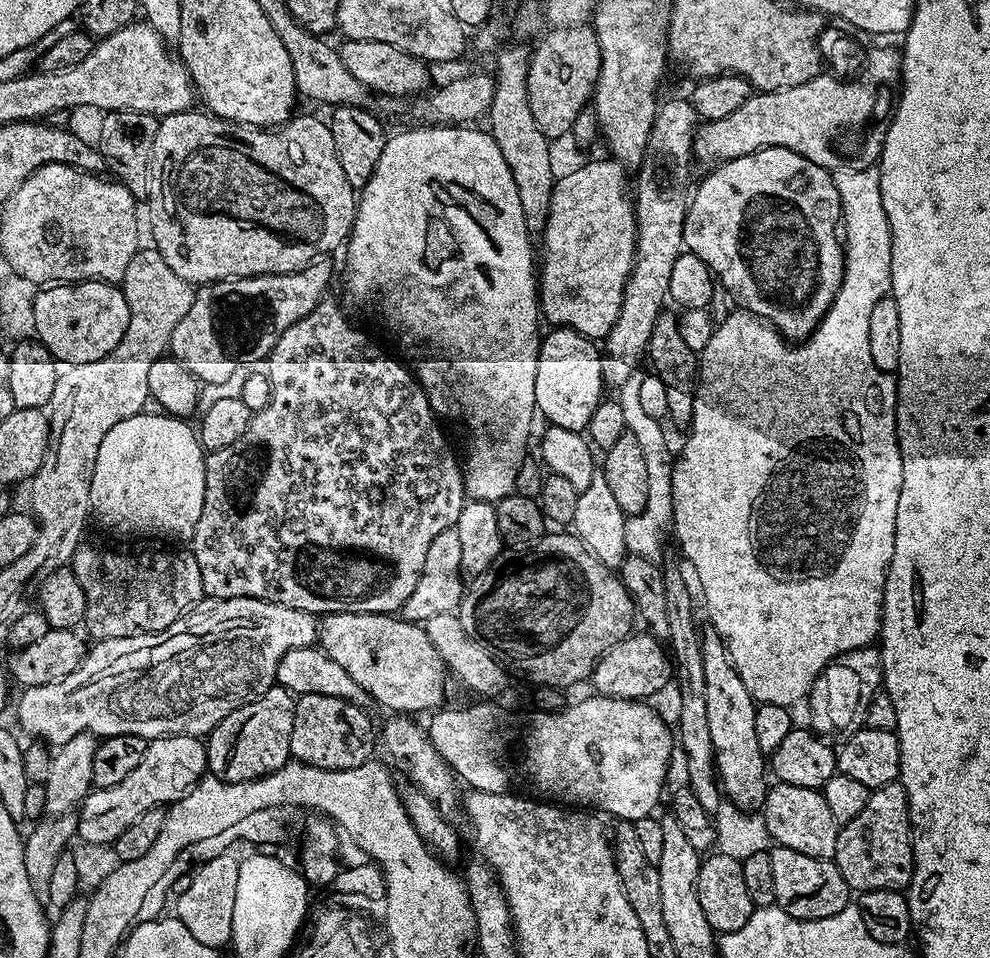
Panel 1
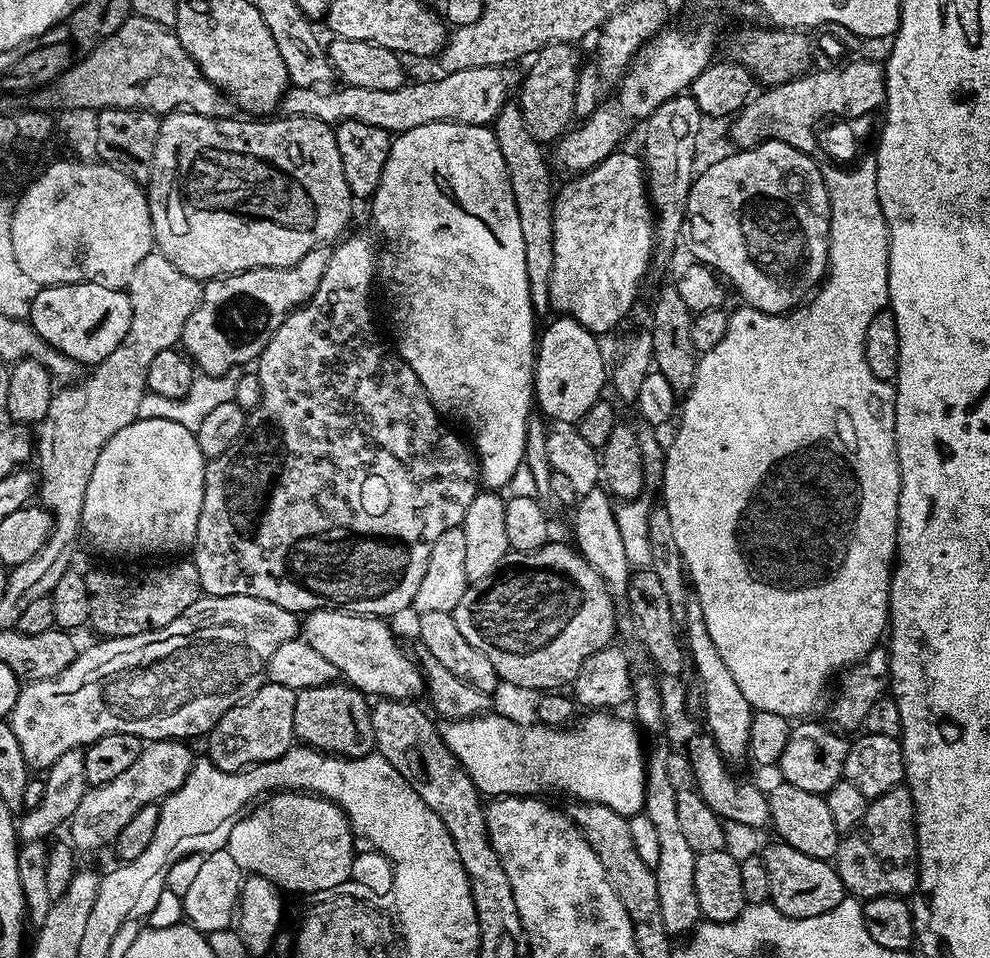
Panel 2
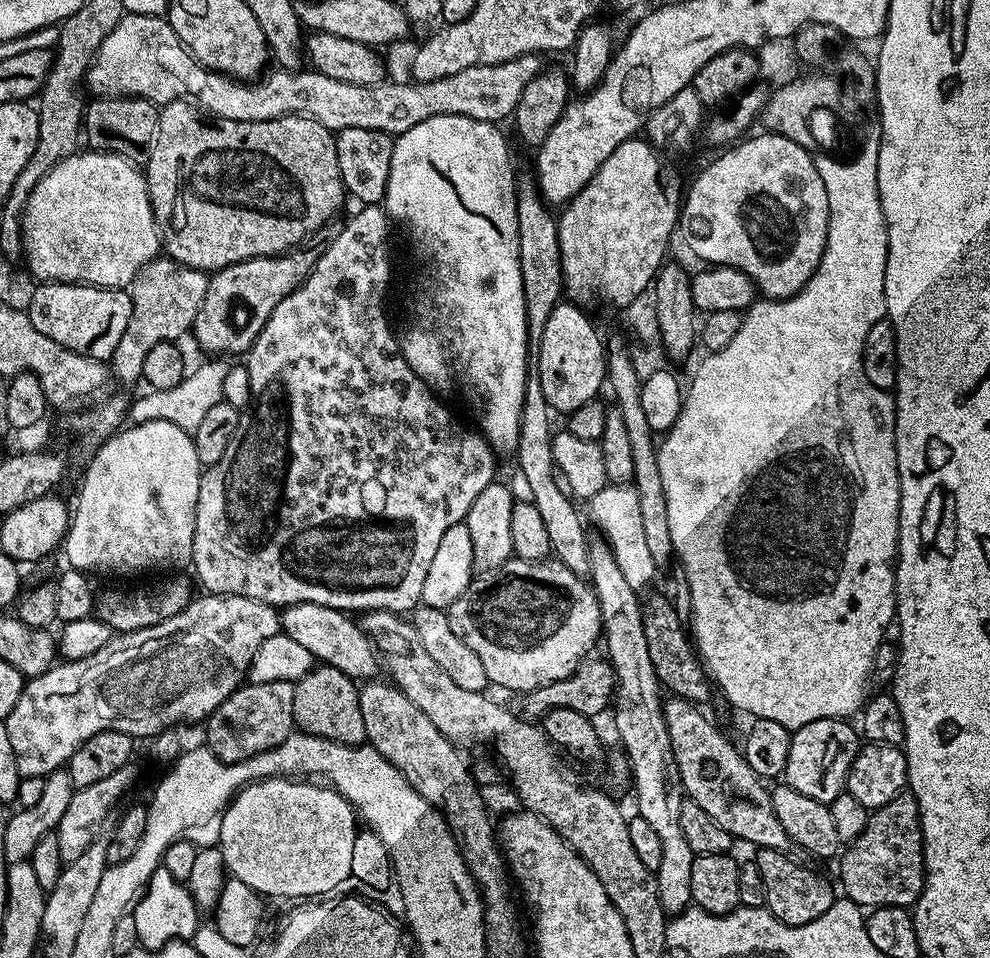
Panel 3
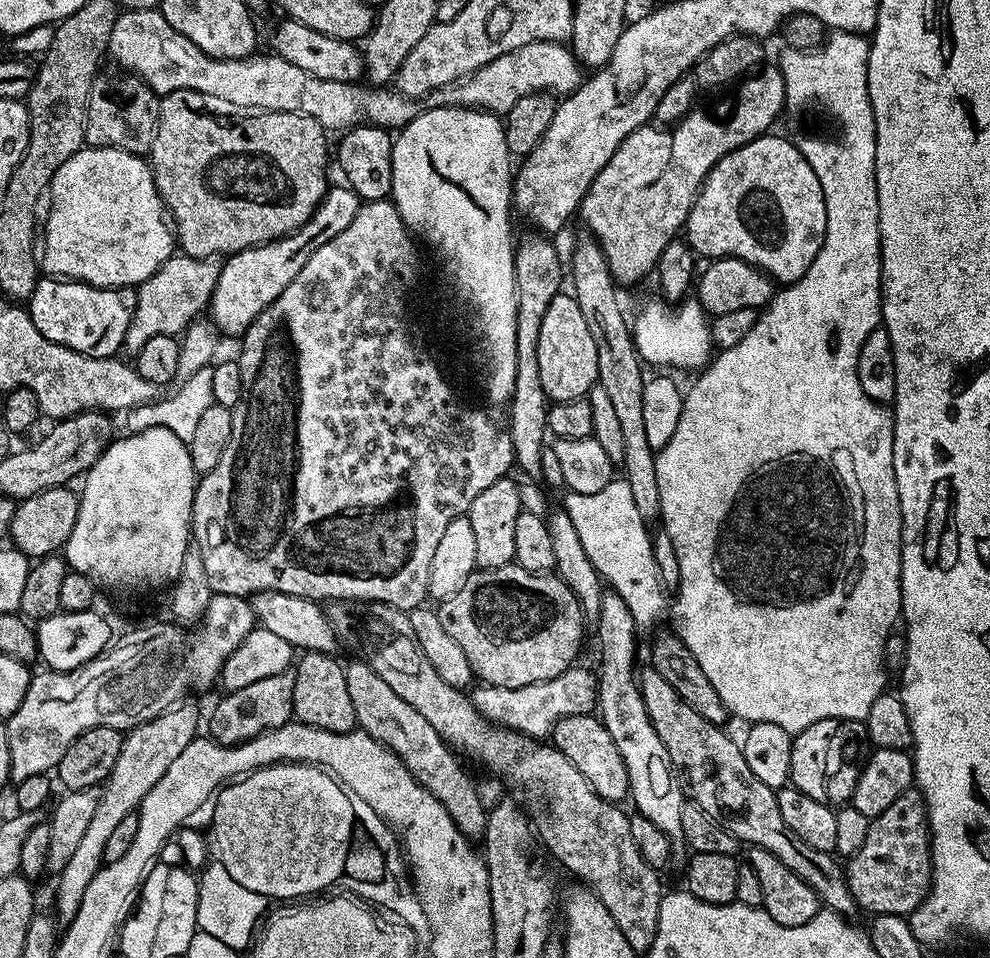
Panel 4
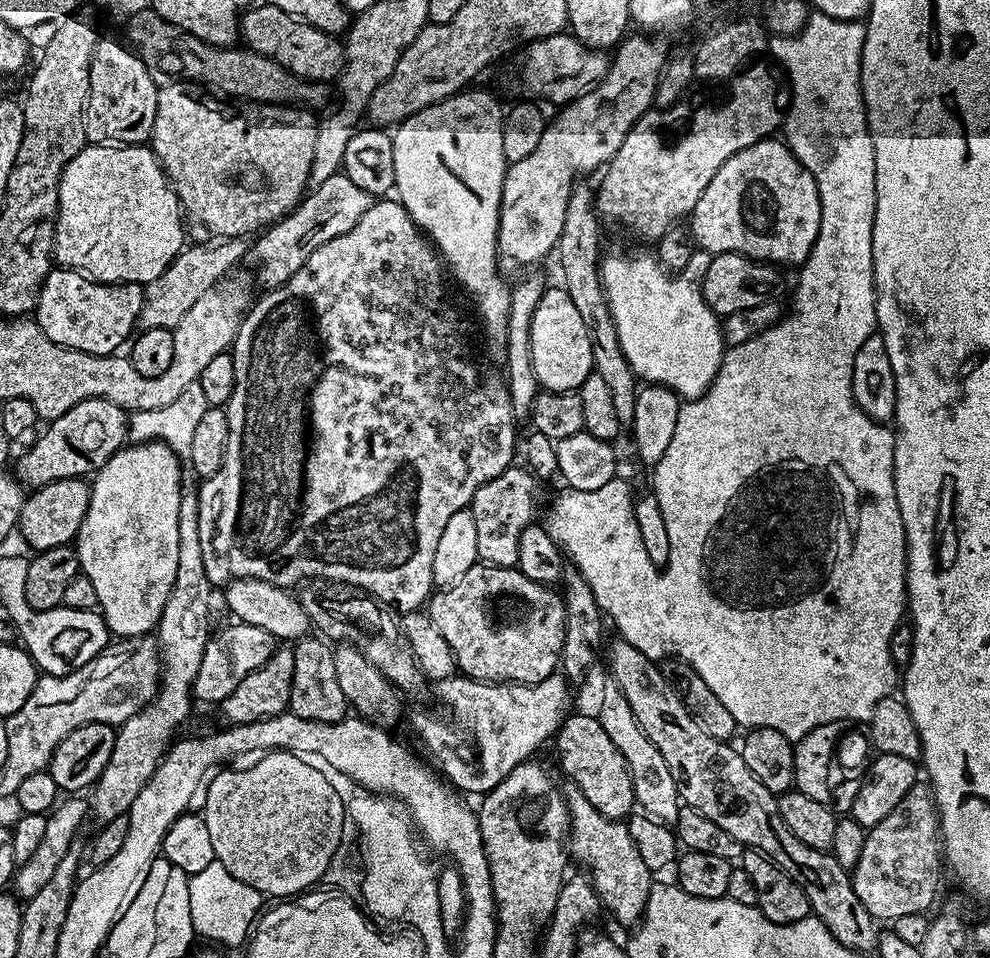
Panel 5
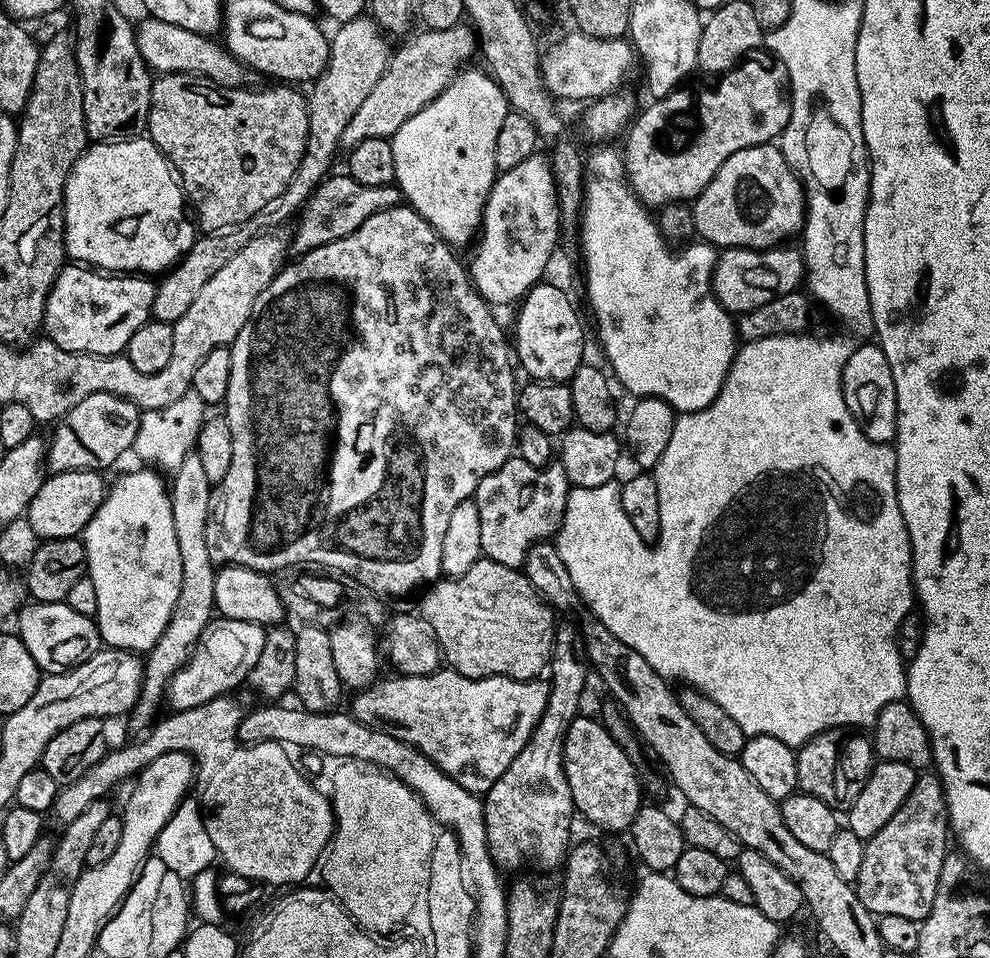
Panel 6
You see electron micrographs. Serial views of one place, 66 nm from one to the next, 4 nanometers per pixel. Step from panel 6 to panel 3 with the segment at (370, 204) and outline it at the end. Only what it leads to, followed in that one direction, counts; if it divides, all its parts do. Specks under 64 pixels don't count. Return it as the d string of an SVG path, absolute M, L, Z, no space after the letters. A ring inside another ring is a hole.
M325 226L319 228L310 237L311 243L307 246L297 246L291 252L285 252L282 256L250 258L246 262L238 262L237 264L221 268L208 281L206 298L202 298L202 306L198 310L196 321L193 322L190 329L191 335L196 335L197 342L208 352L220 352L216 354L226 354L222 352L247 353L248 349L252 347L252 344L258 338L258 334L266 326L270 314L274 314L274 306L278 306L278 302L282 302L282 298L289 296L308 277L310 270L314 270L314 266L318 262L322 251L321 246L326 246L333 240L336 237L336 233L337 229L335 227Z

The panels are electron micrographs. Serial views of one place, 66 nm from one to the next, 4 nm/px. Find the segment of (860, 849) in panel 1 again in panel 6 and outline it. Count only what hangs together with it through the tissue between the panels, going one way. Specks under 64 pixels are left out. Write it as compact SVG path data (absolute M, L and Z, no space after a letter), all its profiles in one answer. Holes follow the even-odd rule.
M921 771L910 794L906 794L906 802L902 802L890 822L865 843L862 870L858 870L854 885L858 898L862 898L862 906L877 918L917 922L926 919L940 885L942 862L950 851L948 840L950 844L944 784L935 771Z

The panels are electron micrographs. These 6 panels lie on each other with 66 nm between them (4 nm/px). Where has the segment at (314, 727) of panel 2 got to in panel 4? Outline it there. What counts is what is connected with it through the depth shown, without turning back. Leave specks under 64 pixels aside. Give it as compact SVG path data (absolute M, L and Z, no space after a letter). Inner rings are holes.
M304 652L294 664L294 698L292 715L303 724L331 732L350 732L357 727L354 702L346 691L344 664L327 652Z

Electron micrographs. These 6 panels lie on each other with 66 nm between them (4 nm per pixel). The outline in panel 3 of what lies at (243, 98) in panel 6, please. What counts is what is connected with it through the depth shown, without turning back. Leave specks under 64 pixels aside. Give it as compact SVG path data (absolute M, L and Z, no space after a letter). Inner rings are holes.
M187 99L171 100L169 104L165 104L159 109L159 113L160 125L156 131L156 140L152 144L152 153L146 165L146 179L150 202L156 215L156 225L160 228L163 251L180 264L196 268L200 272L215 274L221 268L238 262L246 262L250 258L282 256L285 252L291 252L293 248L303 245L319 228L331 225L336 211L343 206L344 200L346 201L342 174L338 170L335 135L329 128L310 118L280 116L276 120L251 120L250 122L205 118L201 109Z

